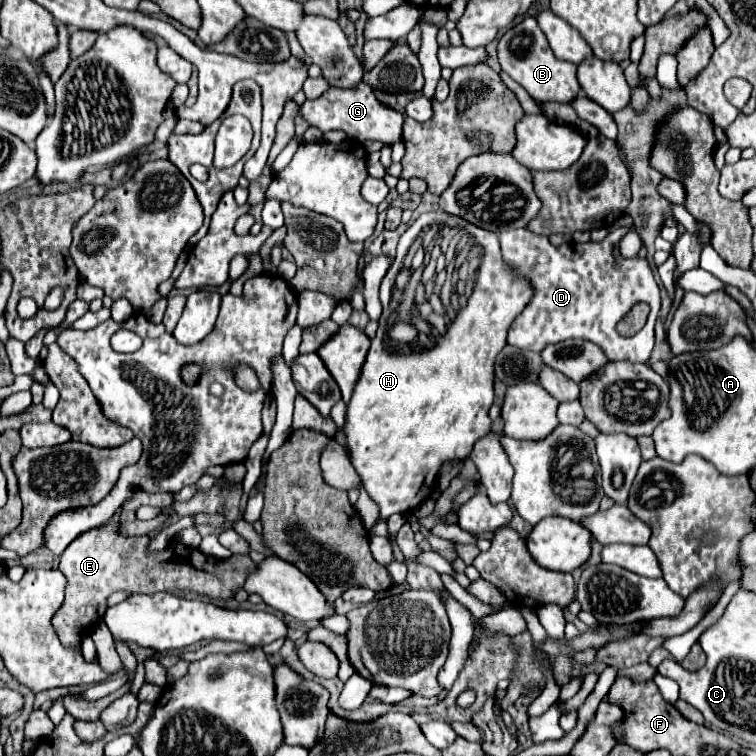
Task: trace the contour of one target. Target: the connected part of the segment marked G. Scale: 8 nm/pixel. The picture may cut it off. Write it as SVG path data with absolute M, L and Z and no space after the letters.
M361 83L355 89L337 89L337 87L329 87L321 97L313 99L313 101L305 101L301 105L301 113L303 117L309 121L309 125L319 127L321 131L333 131L333 129L341 129L347 133L349 139L353 141L381 141L383 145L395 145L401 141L401 131L403 131L403 119L405 115L397 109L387 107L385 103L381 103L373 89L367 83Z

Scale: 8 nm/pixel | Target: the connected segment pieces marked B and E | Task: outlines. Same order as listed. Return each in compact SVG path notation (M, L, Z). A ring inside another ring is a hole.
M527 17L525 21L521 21L519 25L515 25L513 29L509 29L509 31L501 37L501 41L499 41L499 45L497 45L497 55L499 55L499 65L501 65L501 69L503 69L511 79L515 79L537 103L545 103L545 101L571 103L571 101L579 95L579 91L581 91L581 89L579 89L579 81L577 81L577 65L573 65L573 63L569 63L569 61L561 61L561 59L557 59L557 57L553 55L549 43L547 43L547 37L543 35L543 31L539 29L539 25L537 25L537 21L535 21L533 17ZM519 33L531 37L531 45L529 45L529 49L525 51L523 57L517 57L517 55L511 51L511 47L509 47L511 39L513 39L515 35L519 35Z
M107 523L85 531L79 539L71 541L67 551L63 551L59 561L59 571L67 577L65 601L53 615L51 623L65 647L81 647L83 635L89 635L93 627L103 619L107 611L107 599L115 591L130 593L171 592L175 589L191 589L209 599L229 601L235 591L243 587L247 575L255 571L255 563L249 555L231 555L227 559L217 559L205 555L199 549L187 547L177 539L163 551L149 553L149 535L131 537L119 533L121 523Z

